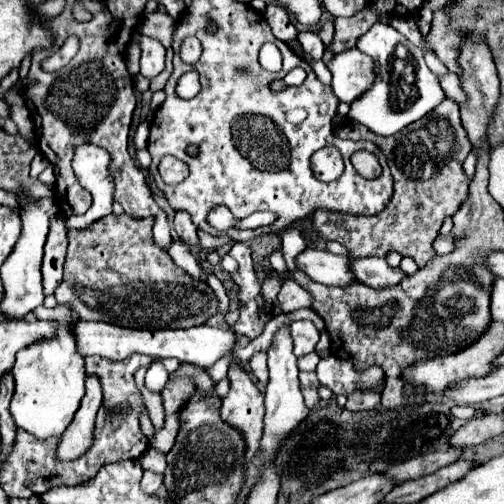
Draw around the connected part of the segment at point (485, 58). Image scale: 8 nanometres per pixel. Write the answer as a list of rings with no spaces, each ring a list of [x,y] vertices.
[[[466,39],[464,41],[464,49],[460,51],[460,65],[462,65],[462,87],[464,91],[468,93],[468,103],[460,107],[460,115],[462,115],[462,125],[464,129],[468,131],[468,137],[472,141],[472,145],[480,145],[480,141],[486,137],[486,125],[488,125],[488,119],[492,117],[492,111],[494,111],[494,105],[498,101],[498,93],[500,93],[500,79],[498,79],[498,73],[496,73],[496,65],[492,61],[492,55],[490,51],[484,47],[484,41],[476,39],[470,41]]]

